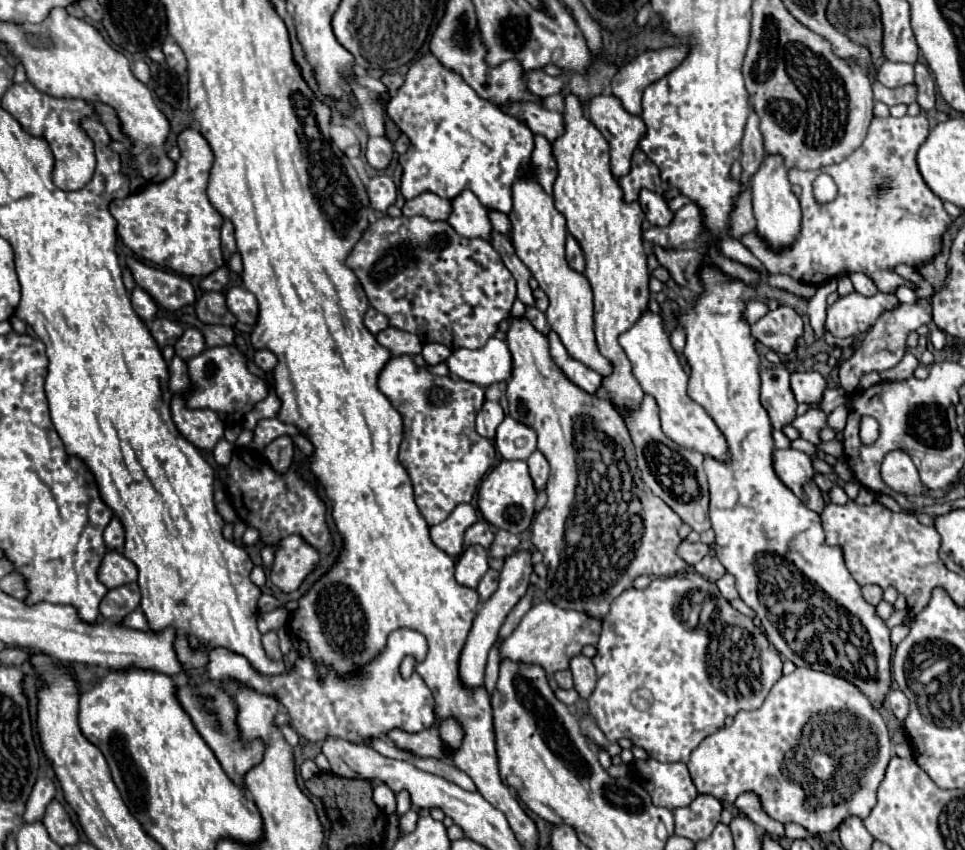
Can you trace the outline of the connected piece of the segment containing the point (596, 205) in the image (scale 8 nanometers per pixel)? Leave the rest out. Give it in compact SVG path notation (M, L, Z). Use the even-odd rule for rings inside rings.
M567 95L565 97L565 133L553 143L553 153L557 153L557 167L559 175L555 181L553 189L553 199L555 207L565 215L567 219L567 231L577 239L577 243L583 249L585 255L585 277L593 289L593 299L595 299L595 337L599 345L599 353L611 361L613 371L607 375L607 379L601 381L599 391L595 391L595 397L607 399L609 403L639 403L643 399L643 391L637 383L637 379L631 373L629 359L623 355L623 347L619 347L619 335L627 329L631 329L643 311L649 309L649 269L647 269L647 253L643 249L643 239L641 239L641 223L645 219L639 203L623 203L623 191L617 183L617 179L611 173L609 165L609 145L605 137L595 129L595 125L583 117L583 109L577 101L577 97Z

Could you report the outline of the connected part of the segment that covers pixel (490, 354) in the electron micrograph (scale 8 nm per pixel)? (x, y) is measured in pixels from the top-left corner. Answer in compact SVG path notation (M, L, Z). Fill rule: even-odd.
M491 337L479 349L455 349L445 361L451 375L489 387L511 375L511 353L503 339Z

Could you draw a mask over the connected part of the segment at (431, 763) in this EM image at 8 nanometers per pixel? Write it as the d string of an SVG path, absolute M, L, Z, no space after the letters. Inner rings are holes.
M415 759L413 763L415 763L415 767L419 767L419 769L423 769L423 771L429 771L429 773L433 773L433 775L439 775L439 777L443 777L443 779L447 779L447 781L453 781L453 783L457 783L459 787L463 787L463 789L467 789L467 791L475 791L473 781L471 781L463 771L459 771L457 767L453 767L453 763L449 763L449 761L439 761L439 759Z

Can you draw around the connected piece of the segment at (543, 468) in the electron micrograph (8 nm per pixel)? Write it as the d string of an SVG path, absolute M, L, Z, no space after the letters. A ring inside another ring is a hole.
M533 451L527 459L527 465L529 465L529 473L533 477L533 483L535 483L535 489L543 489L547 485L547 477L549 477L549 463L545 459L545 455L541 451Z

